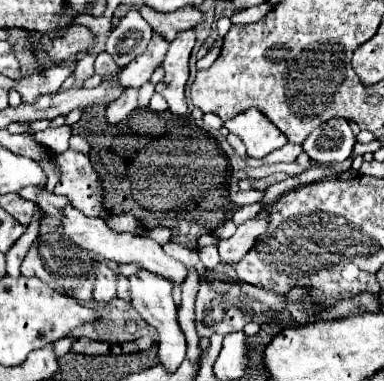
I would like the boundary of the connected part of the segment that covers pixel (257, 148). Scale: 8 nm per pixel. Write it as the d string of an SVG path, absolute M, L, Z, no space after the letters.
M256 109L242 111L234 119L226 121L224 127L244 141L248 155L254 159L262 159L270 151L288 143L280 129L274 127L274 123L270 123L266 115L258 113Z

